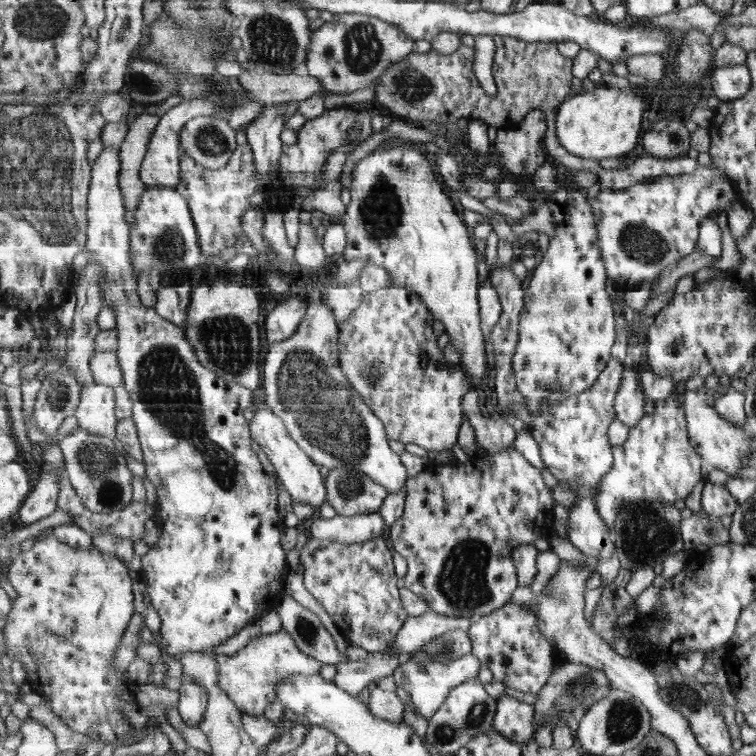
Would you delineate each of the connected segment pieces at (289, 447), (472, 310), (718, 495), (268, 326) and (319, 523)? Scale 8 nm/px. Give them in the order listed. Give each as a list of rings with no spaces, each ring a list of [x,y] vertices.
[[[263,389],[254,394],[252,402],[254,417],[250,422],[252,437],[273,464],[277,477],[283,482],[283,486],[289,492],[291,500],[297,503],[310,504],[319,510],[323,506],[323,502],[328,500],[326,478],[323,478],[323,474],[319,472],[319,465],[313,462],[312,457],[292,437],[285,421],[271,410],[271,407],[266,403],[265,395]]]
[[[381,146],[381,148],[377,148],[377,150],[373,151],[370,155],[366,156],[365,158],[363,158],[362,160],[360,160],[357,164],[356,167],[353,169],[352,171],[352,186],[350,189],[350,202],[347,206],[347,213],[344,214],[344,217],[341,218],[341,222],[343,223],[344,227],[345,227],[345,231],[348,232],[347,234],[347,250],[345,250],[345,258],[348,258],[349,260],[351,260],[352,258],[368,258],[368,262],[370,262],[371,265],[377,265],[377,266],[384,266],[388,272],[390,272],[390,274],[392,274],[392,284],[391,286],[397,286],[397,287],[401,287],[401,288],[409,288],[409,289],[413,289],[423,300],[424,303],[428,305],[428,309],[431,310],[431,313],[433,316],[435,316],[435,318],[437,320],[439,320],[439,322],[442,322],[442,324],[445,326],[445,331],[448,336],[450,336],[451,343],[456,347],[456,350],[460,353],[459,357],[458,357],[458,362],[462,361],[461,367],[463,367],[463,369],[467,372],[469,378],[471,378],[472,384],[473,386],[475,385],[474,388],[480,388],[482,390],[484,390],[485,394],[488,394],[487,391],[489,391],[489,389],[483,389],[481,387],[481,385],[484,384],[485,382],[485,374],[487,374],[487,369],[488,369],[488,350],[487,350],[487,345],[488,345],[488,340],[487,340],[487,334],[488,332],[485,330],[484,325],[483,325],[483,320],[481,318],[481,305],[480,305],[480,283],[479,283],[479,272],[477,272],[477,262],[479,262],[479,256],[477,256],[477,252],[475,252],[475,246],[474,246],[474,238],[472,238],[471,241],[471,236],[469,236],[469,234],[471,234],[471,230],[469,228],[469,226],[467,226],[465,224],[465,222],[463,220],[461,220],[461,216],[459,216],[459,214],[457,214],[457,212],[455,212],[455,208],[453,208],[453,204],[451,204],[451,200],[449,200],[449,196],[447,196],[447,194],[445,194],[445,190],[443,190],[443,186],[441,185],[442,181],[441,178],[439,177],[439,175],[436,172],[437,170],[437,166],[434,162],[434,158],[432,155],[430,155],[429,153],[426,153],[424,150],[415,150],[413,148],[409,148],[409,147],[405,147],[405,148],[401,148],[401,146],[399,147],[390,147],[387,148],[386,146]]]
[[[705,481],[701,493],[701,506],[711,517],[731,516],[737,510],[739,502],[725,483],[719,485]]]
[[[299,300],[299,302],[285,302],[279,304],[265,321],[265,330],[268,343],[281,342],[291,338],[306,319],[310,302]]]
[[[380,512],[343,516],[336,514],[330,519],[314,518],[311,521],[311,537],[323,540],[340,540],[345,544],[367,542],[383,534],[386,522]]]

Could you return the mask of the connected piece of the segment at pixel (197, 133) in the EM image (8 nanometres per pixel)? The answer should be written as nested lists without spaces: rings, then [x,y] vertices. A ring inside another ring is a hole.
[[[219,116],[198,117],[183,128],[182,149],[201,167],[217,171],[227,167],[238,148],[235,133],[230,123]]]

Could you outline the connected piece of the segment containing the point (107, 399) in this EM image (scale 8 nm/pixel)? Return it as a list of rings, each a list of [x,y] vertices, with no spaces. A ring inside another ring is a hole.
[[[94,383],[83,386],[80,405],[75,416],[82,430],[97,435],[117,437],[117,416],[115,416],[115,390],[117,388]]]

